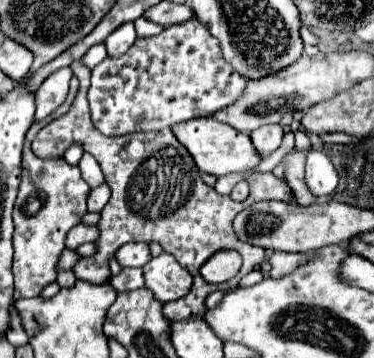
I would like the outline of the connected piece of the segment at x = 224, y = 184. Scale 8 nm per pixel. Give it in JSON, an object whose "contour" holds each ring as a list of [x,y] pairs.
{"contour":[[[234,173],[234,175],[226,175],[226,177],[218,177],[214,189],[216,189],[218,193],[222,193],[222,195],[230,195],[232,187],[234,187],[238,181],[244,181],[248,175],[250,175],[250,173]]]}

